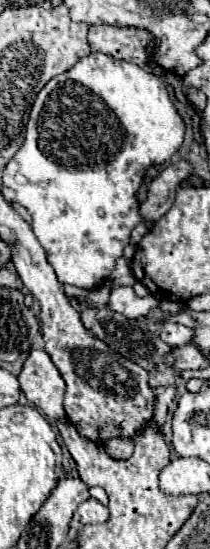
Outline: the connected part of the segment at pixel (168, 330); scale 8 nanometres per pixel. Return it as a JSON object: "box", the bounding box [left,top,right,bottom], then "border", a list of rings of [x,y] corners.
{"box":[160,323,194,347],"border":[[[166,323],[166,325],[162,325],[160,337],[170,347],[180,347],[180,345],[188,345],[192,341],[194,329],[186,327],[186,325],[180,325],[180,323]]]}

